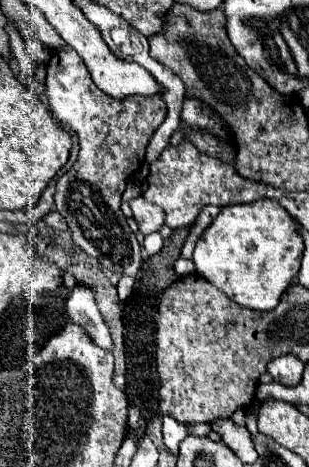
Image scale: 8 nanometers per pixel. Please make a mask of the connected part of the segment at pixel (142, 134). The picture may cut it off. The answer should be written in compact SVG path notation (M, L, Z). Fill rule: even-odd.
M65 47L65 51L51 51L51 59L47 63L47 89L49 111L61 123L69 125L79 137L79 155L75 165L57 179L55 191L55 207L63 215L73 235L73 241L93 259L97 259L103 267L113 273L135 277L141 267L141 253L135 233L127 225L127 217L121 211L121 195L125 191L125 183L131 173L137 171L145 163L145 149L157 127L165 121L167 105L159 95L141 99L139 95L131 95L129 99L109 99L95 83L89 79L89 71L81 57L73 51L73 47Z

